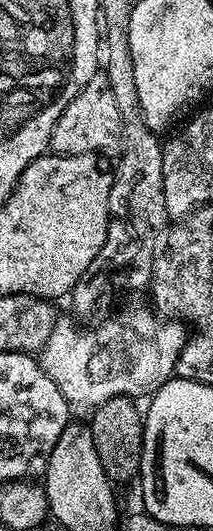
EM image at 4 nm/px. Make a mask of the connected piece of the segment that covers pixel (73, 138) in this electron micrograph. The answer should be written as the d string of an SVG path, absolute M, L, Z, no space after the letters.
M97 73L86 81L86 85L66 105L62 117L52 130L51 150L58 155L91 155L93 153L115 152L122 143L122 124L118 113L118 104L114 102L114 89L110 89L107 74Z

